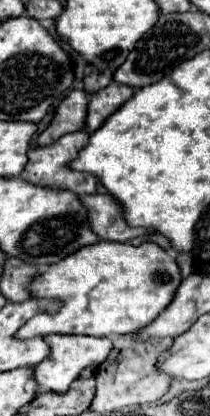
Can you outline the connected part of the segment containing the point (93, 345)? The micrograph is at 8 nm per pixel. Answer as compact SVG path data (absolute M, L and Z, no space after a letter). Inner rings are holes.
M49 334L45 336L45 342L49 344L51 352L49 356L33 368L33 376L37 380L37 386L47 392L67 392L69 384L79 376L79 372L89 364L103 364L113 348L109 338L93 338L93 336L75 336L75 334Z

